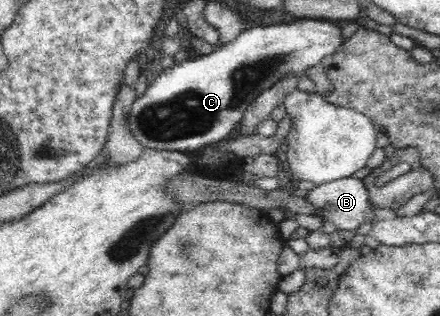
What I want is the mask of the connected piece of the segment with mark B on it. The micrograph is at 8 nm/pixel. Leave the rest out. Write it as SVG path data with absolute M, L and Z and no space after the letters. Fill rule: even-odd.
M357 178L338 179L331 183L314 186L307 191L306 201L313 207L315 213L312 216L318 216L321 223L333 223L341 231L354 231L359 229L363 223L374 223L375 208L370 205L369 197L363 182Z

